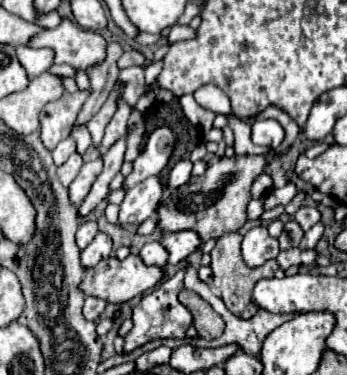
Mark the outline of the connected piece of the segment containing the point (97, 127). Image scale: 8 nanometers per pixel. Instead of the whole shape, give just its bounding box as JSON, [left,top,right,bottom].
[86,90,120,144]

